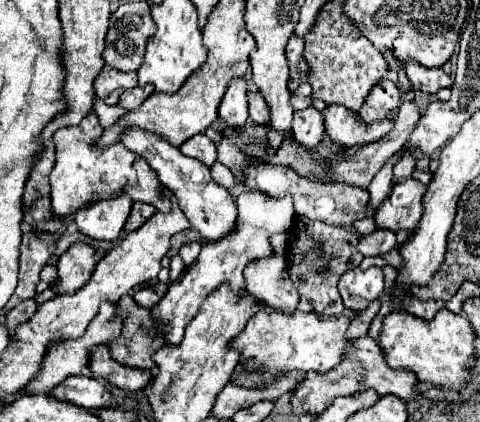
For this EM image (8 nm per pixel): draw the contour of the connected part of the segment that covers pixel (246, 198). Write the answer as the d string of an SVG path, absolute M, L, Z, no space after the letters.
M246 191L246 193L238 195L236 205L238 205L238 223L236 223L234 235L232 237L226 235L226 239L204 245L196 263L186 267L186 271L180 275L180 279L168 287L168 291L160 299L160 303L150 309L152 321L158 323L158 325L154 325L154 329L160 335L164 335L166 345L180 345L184 329L194 319L202 301L214 289L218 289L222 283L228 283L230 289L234 293L238 293L244 287L242 271L244 271L246 263L260 259L260 257L270 257L274 253L272 245L268 243L270 237L274 233L286 233L290 229L290 223L294 223L294 217L296 217L294 207L292 207L292 197L274 199L260 191Z

